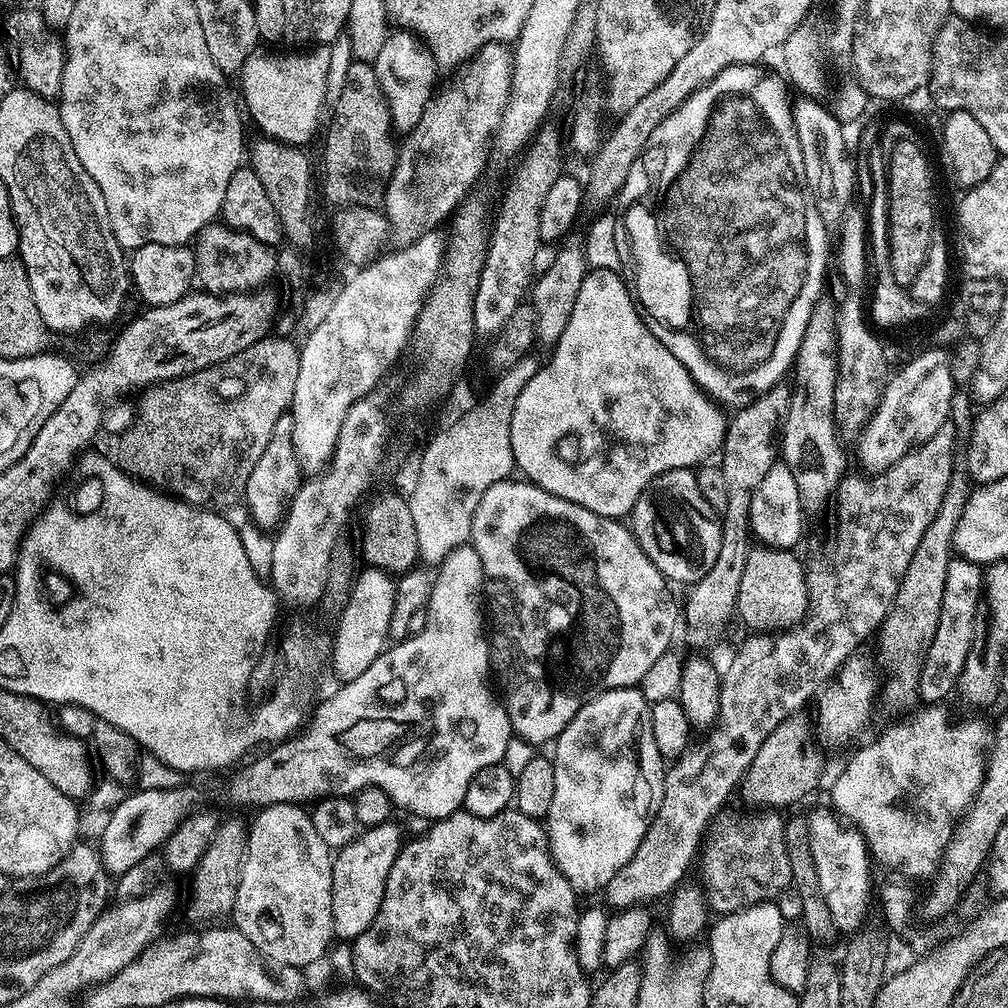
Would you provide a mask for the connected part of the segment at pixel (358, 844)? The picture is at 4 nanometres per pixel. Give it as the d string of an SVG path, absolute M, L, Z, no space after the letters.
M396 822L379 824L373 828L364 828L344 848L335 853L332 862L332 935L337 941L357 940L374 922L378 906L386 890L386 878L390 878L390 866L398 858L400 849L406 843L406 835Z

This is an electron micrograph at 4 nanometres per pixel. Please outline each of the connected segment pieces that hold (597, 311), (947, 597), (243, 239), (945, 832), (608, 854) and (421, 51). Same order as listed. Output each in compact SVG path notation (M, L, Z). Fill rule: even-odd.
M592 268L582 282L578 296L574 301L573 312L566 322L566 328L557 338L551 349L552 357L548 362L541 363L540 369L534 374L534 378L526 384L526 388L518 396L514 404L513 420L510 422L510 442L513 444L513 458L515 467L522 473L523 479L537 484L542 490L562 498L566 502L574 502L586 510L590 510L599 516L611 516L624 518L631 513L632 507L638 502L638 498L646 490L646 486L654 478L662 473L675 468L695 469L703 465L708 455L721 447L724 441L726 416L721 409L704 393L703 390L690 378L686 366L666 350L666 346L656 337L655 331L646 323L633 293L620 281L620 272L604 268Z
M953 558L946 570L946 590L942 590L942 610L938 614L938 630L934 630L934 640L926 650L924 665L920 671L919 695L940 698L947 692L955 693L960 683L960 675L970 654L972 639L978 631L976 611L982 608L984 574L981 565L973 560Z
M223 222L207 224L194 241L196 280L203 291L213 296L233 296L236 292L255 293L271 276L277 275L277 249L235 232Z
M932 702L929 708L920 708L913 716L908 716L905 720L900 720L897 724L892 724L877 740L869 742L865 748L860 748L848 760L848 765L840 772L840 777L832 784L832 804L835 815L841 821L847 822L854 826L855 830L860 833L868 845L868 854L873 861L876 860L884 868L893 868L896 872L901 872L909 881L924 880L935 877L940 871L940 865L947 853L948 844L952 841L952 836L956 833L958 822L963 820L965 812L972 807L973 800L976 799L980 787L984 782L986 757L990 751L990 728L988 724L978 717L972 716L969 720L952 720L952 716L944 708L939 708L939 703Z
M639 687L610 688L606 692L596 693L592 699L582 705L578 714L574 714L574 718L566 726L566 730L562 730L562 734L557 736L554 741L556 756L551 757L554 766L554 803L550 806L546 817L546 831L548 833L548 844L552 847L552 857L556 859L556 864L566 874L566 878L572 883L577 893L584 894L584 892L596 891L596 893L599 893L607 888L610 878L614 878L614 874L618 874L618 870L622 870L622 866L626 866L626 862L630 862L630 858L634 858L634 850L638 850L650 822L656 817L658 806L662 802L666 761L660 755L658 745L654 742L654 730L650 726L651 717L652 709L648 699L640 693Z
M396 30L386 38L386 42L382 42L382 50L374 61L374 67L384 96L392 105L395 127L411 130L422 118L422 110L426 110L426 106L434 95L434 89L437 87L438 65L431 49L415 32Z

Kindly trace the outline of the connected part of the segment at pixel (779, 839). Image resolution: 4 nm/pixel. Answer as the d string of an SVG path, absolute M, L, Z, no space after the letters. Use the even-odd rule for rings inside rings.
M780 814L748 815L752 816L740 816L725 824L717 823L703 841L702 886L713 913L727 914L755 904L767 904L792 888L790 858L786 858L785 817Z

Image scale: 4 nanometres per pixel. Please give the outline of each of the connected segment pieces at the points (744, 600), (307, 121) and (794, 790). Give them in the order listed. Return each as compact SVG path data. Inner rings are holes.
M752 546L746 554L735 615L741 616L752 630L766 630L769 629L766 628L768 626L776 628L774 630L784 630L795 625L807 613L808 587L804 578L806 568L802 560L792 553L795 551L775 546L761 547Z
M330 48L311 50L257 50L238 74L244 91L242 104L247 115L261 128L265 137L291 146L304 146L320 124L320 111L329 99L326 76L330 67Z
M800 714L791 716L778 726L778 730L774 730L774 734L770 734L770 738L766 738L766 742L762 742L762 746L758 746L758 754L740 779L738 789L738 796L752 807L749 809L784 810L780 808L798 803L803 796L815 790L824 760L820 757L821 749L814 739L809 721L807 724L802 717Z

